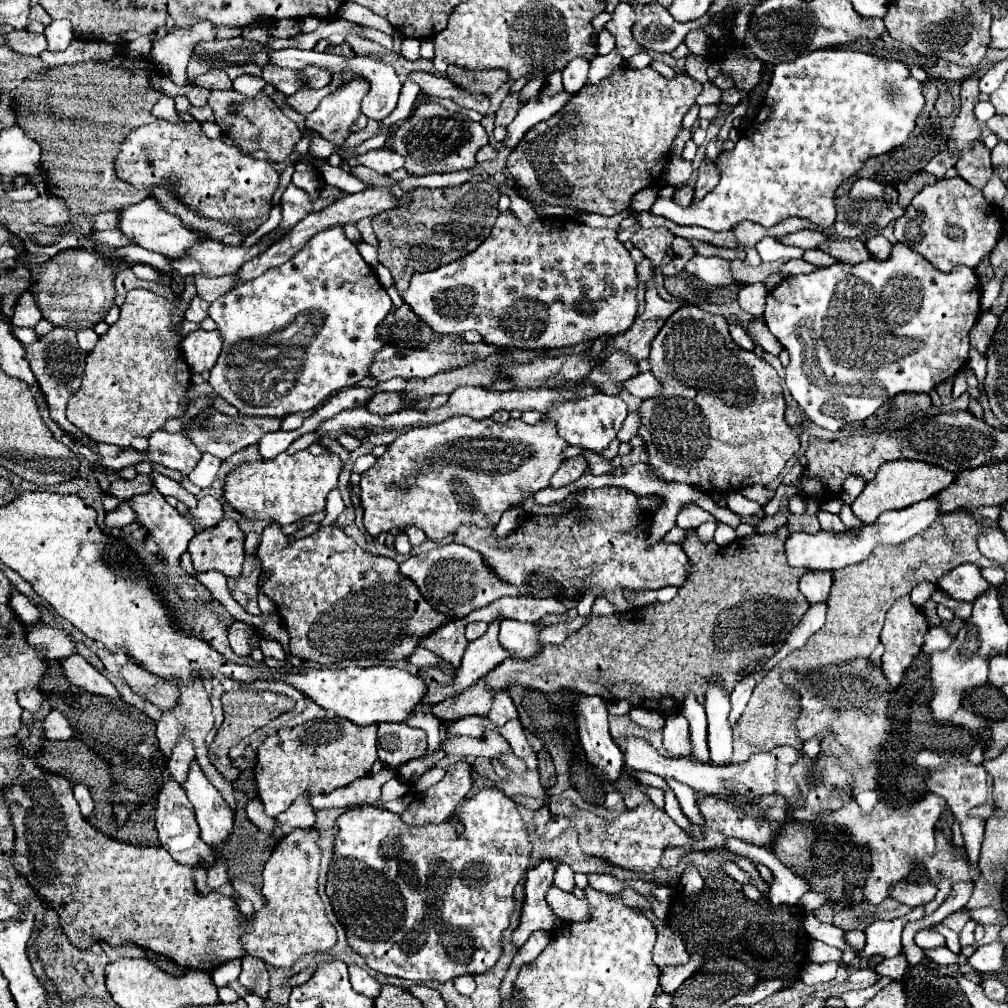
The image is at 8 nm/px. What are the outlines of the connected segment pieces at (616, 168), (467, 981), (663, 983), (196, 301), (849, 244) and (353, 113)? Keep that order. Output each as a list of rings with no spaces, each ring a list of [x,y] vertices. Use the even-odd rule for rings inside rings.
[[[628,66],[618,68],[608,78],[600,80],[600,84],[586,84],[556,116],[552,116],[552,120],[530,128],[524,140],[512,150],[506,170],[514,180],[514,188],[532,204],[566,206],[600,216],[614,216],[626,210],[636,192],[662,180],[670,144],[682,126],[684,114],[700,92],[702,84],[686,74],[676,74],[674,80],[666,80],[652,68],[634,70]]]
[[[468,974],[458,976],[458,978],[454,978],[452,982],[454,982],[454,988],[456,988],[460,994],[464,994],[464,996],[470,996],[470,994],[474,992],[474,988],[476,988],[474,978],[472,978],[472,976],[468,976]]]
[[[699,954],[691,956],[686,966],[664,966],[660,976],[660,988],[668,994],[672,994],[686,978],[690,978],[703,964],[703,958]]]
[[[194,296],[192,298],[192,302],[190,302],[190,308],[186,310],[186,320],[190,320],[190,322],[196,322],[196,324],[200,324],[206,316],[208,316],[208,308],[210,308],[210,304],[208,302],[204,302],[202,298],[198,298],[198,296]]]
[[[826,240],[824,244],[820,244],[820,250],[834,256],[840,262],[852,262],[852,264],[860,264],[870,260],[870,252],[866,250],[864,242],[860,240]]]
[[[362,76],[352,78],[338,92],[320,102],[320,106],[306,118],[306,128],[318,132],[336,146],[342,146],[350,134],[350,126],[360,116],[360,104],[366,92],[368,80]]]

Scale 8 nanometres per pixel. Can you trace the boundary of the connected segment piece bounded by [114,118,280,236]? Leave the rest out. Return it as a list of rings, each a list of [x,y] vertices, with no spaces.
[[[156,120],[132,130],[120,144],[120,154],[114,160],[116,176],[136,188],[170,188],[176,192],[176,198],[186,204],[198,216],[220,220],[222,224],[232,224],[238,228],[238,234],[252,234],[260,224],[268,220],[272,206],[272,196],[278,188],[278,170],[268,162],[244,154],[240,148],[226,144],[222,140],[210,140],[198,120],[188,124],[170,124],[166,120]]]

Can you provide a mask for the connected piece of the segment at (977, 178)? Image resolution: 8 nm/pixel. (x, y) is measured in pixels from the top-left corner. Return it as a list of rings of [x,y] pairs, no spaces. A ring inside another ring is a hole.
[[[970,76],[964,80],[962,88],[960,88],[960,112],[958,116],[954,118],[954,124],[950,128],[950,134],[948,134],[948,142],[946,142],[946,152],[950,154],[958,154],[958,162],[956,162],[956,170],[958,170],[958,176],[964,178],[968,184],[972,184],[974,188],[984,188],[986,182],[990,180],[992,176],[992,166],[990,166],[990,150],[984,146],[982,138],[980,138],[980,124],[974,116],[974,106],[978,104],[978,78]]]

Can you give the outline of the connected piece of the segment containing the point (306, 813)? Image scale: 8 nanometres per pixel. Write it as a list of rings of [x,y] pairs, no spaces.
[[[298,798],[296,804],[292,804],[286,812],[282,812],[280,816],[276,816],[276,830],[272,832],[274,840],[280,842],[288,832],[296,830],[296,828],[312,828],[314,826],[314,818],[316,812],[308,802],[310,798]]]

